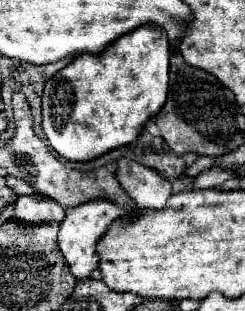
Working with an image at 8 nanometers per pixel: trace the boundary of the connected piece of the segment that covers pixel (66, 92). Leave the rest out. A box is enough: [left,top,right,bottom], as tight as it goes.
[43,24,171,162]

